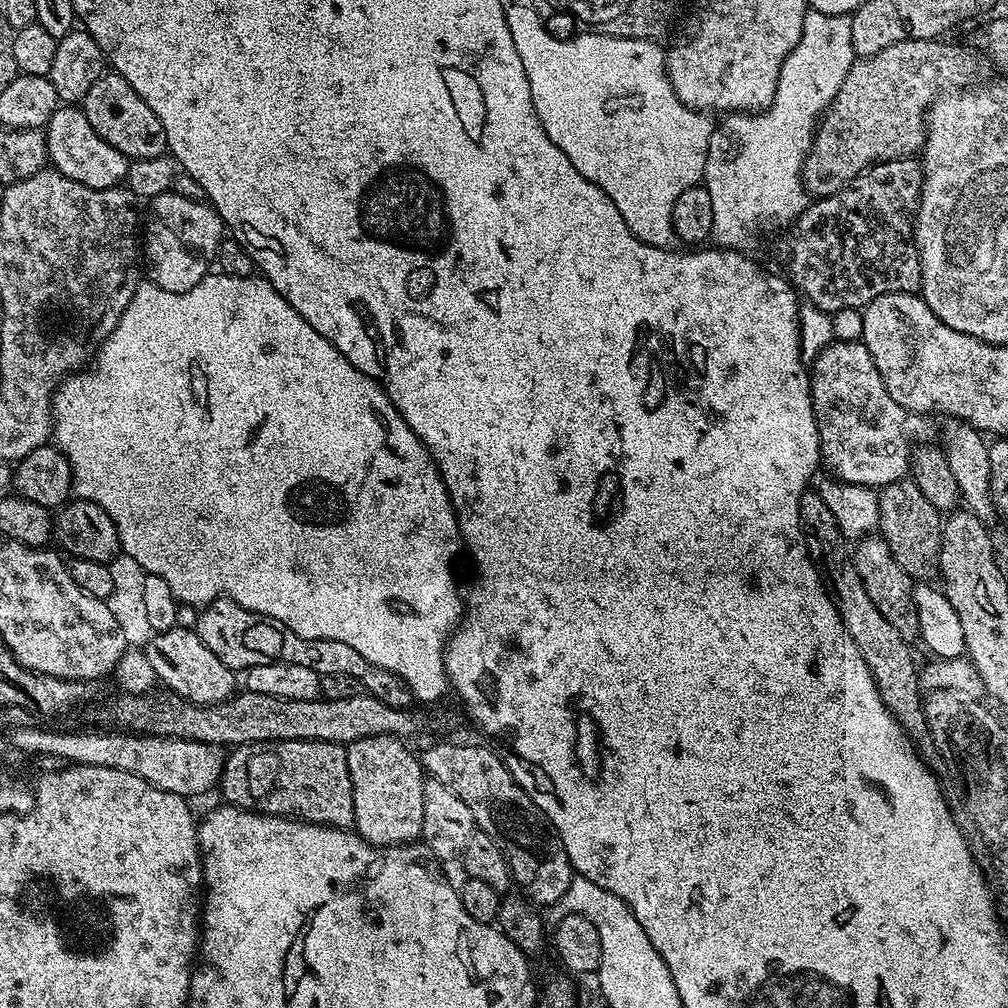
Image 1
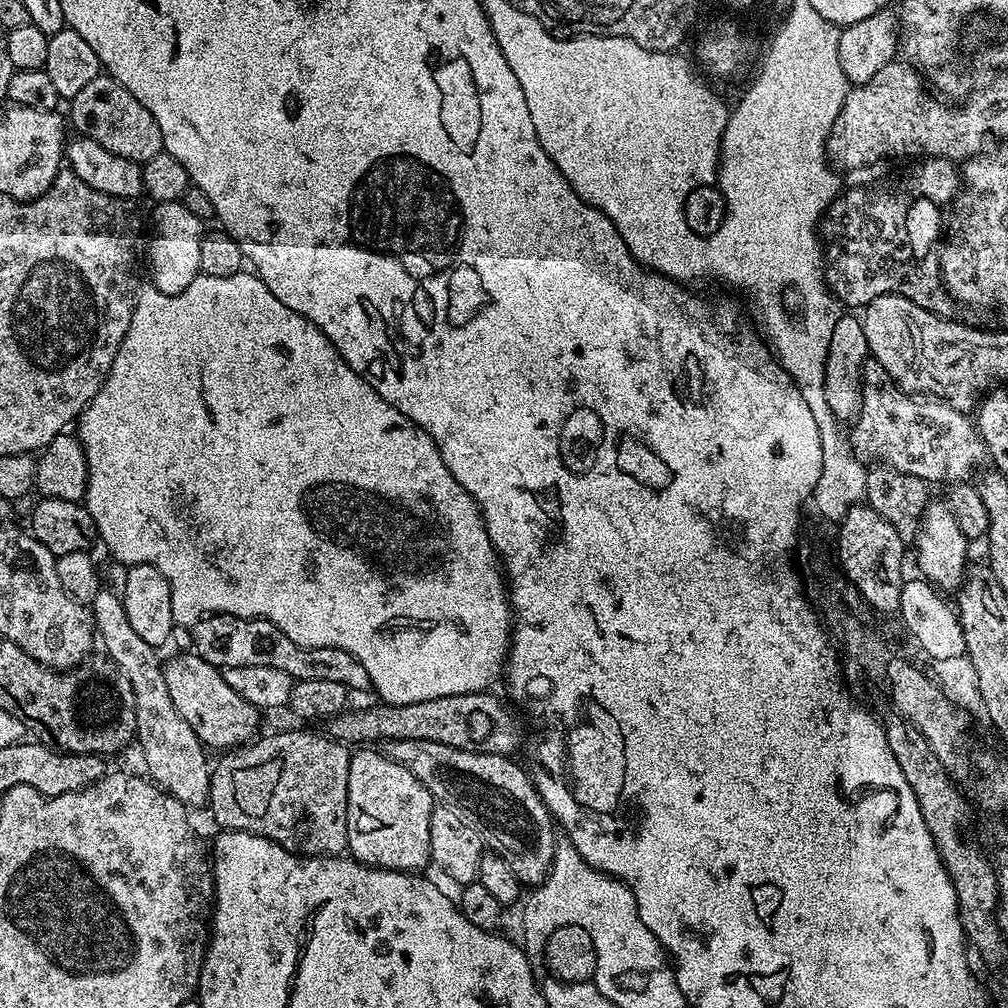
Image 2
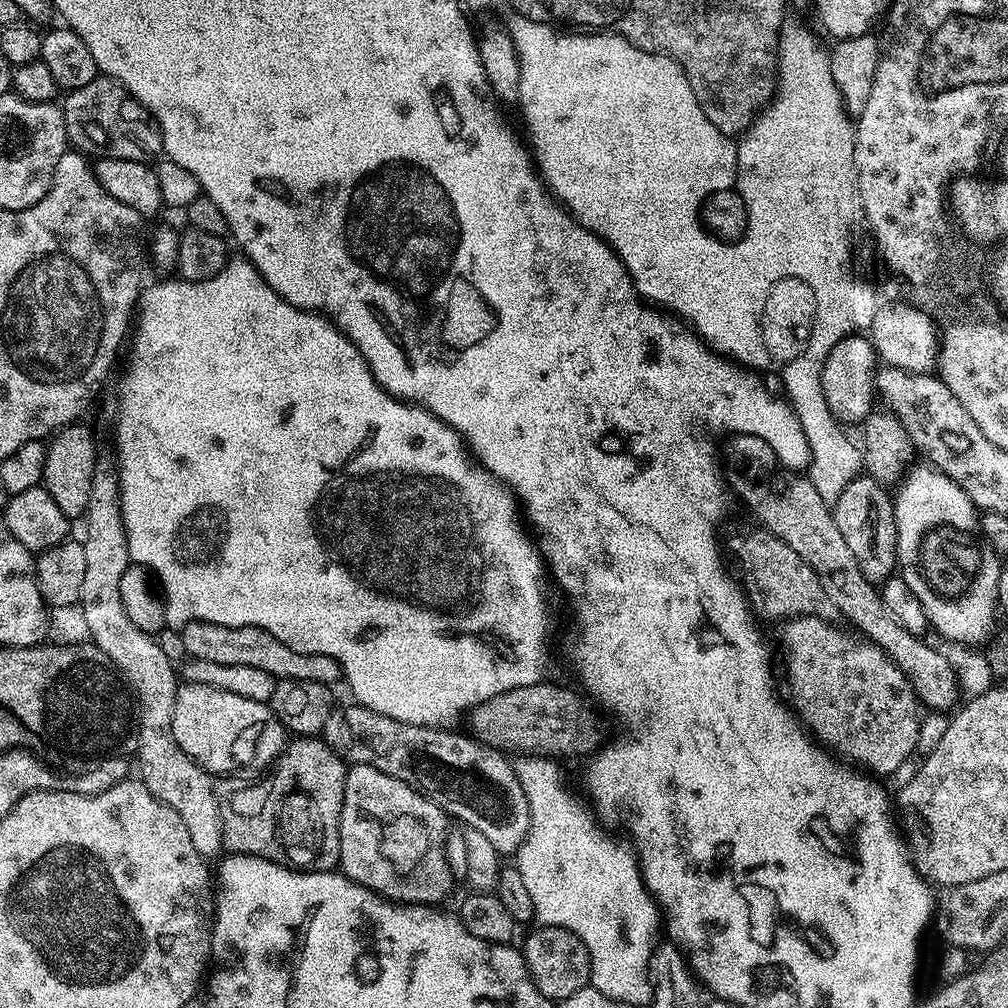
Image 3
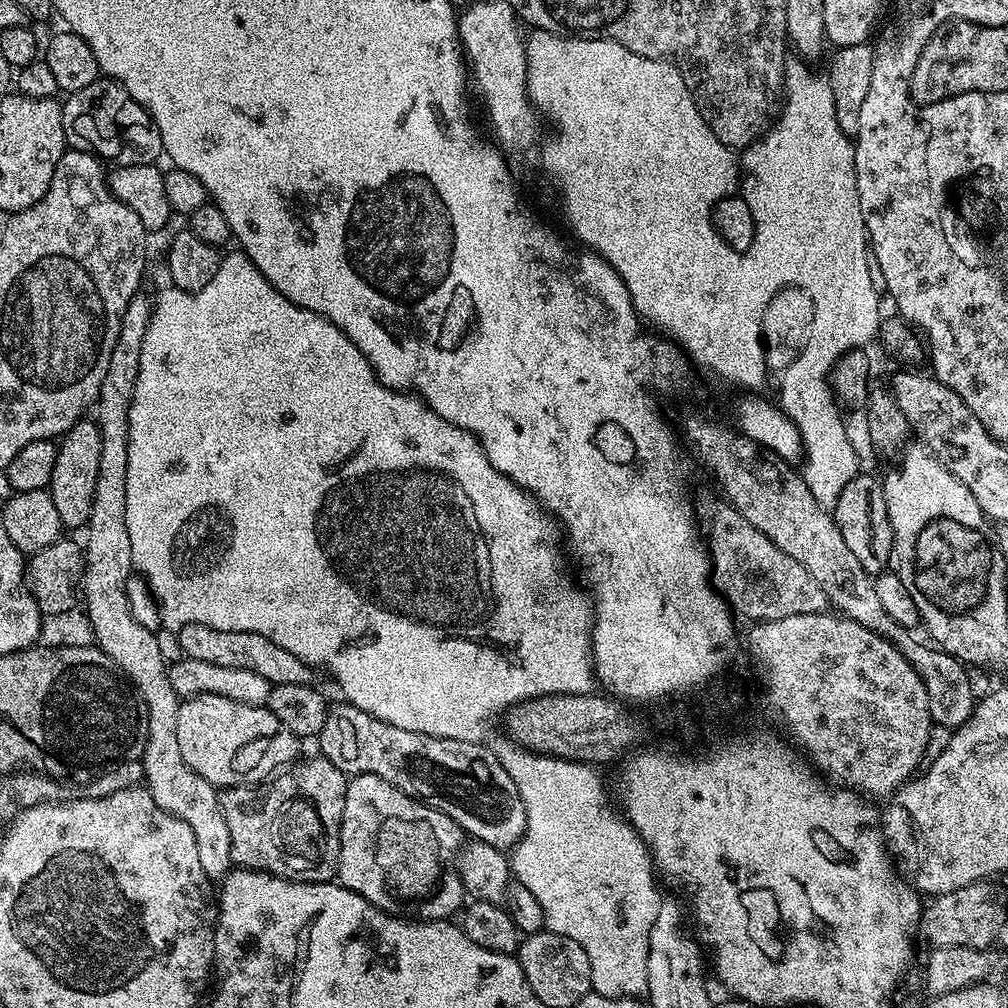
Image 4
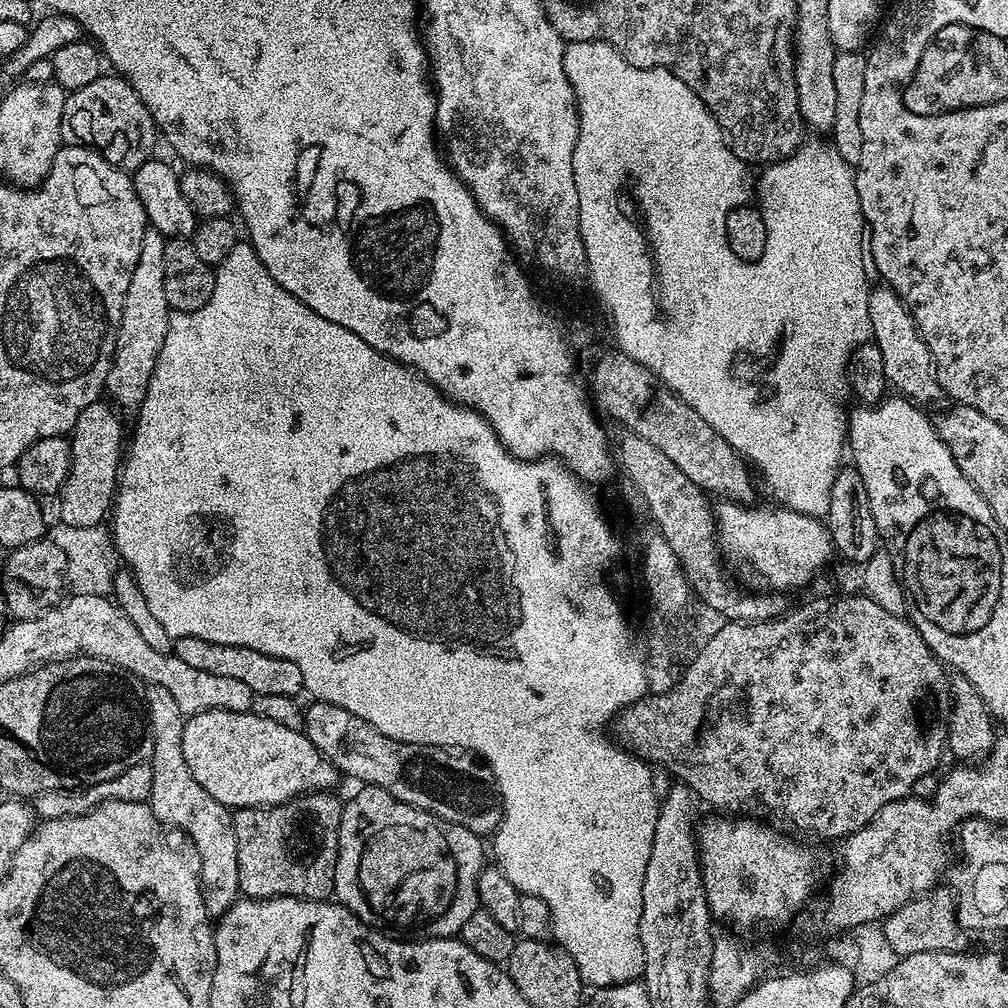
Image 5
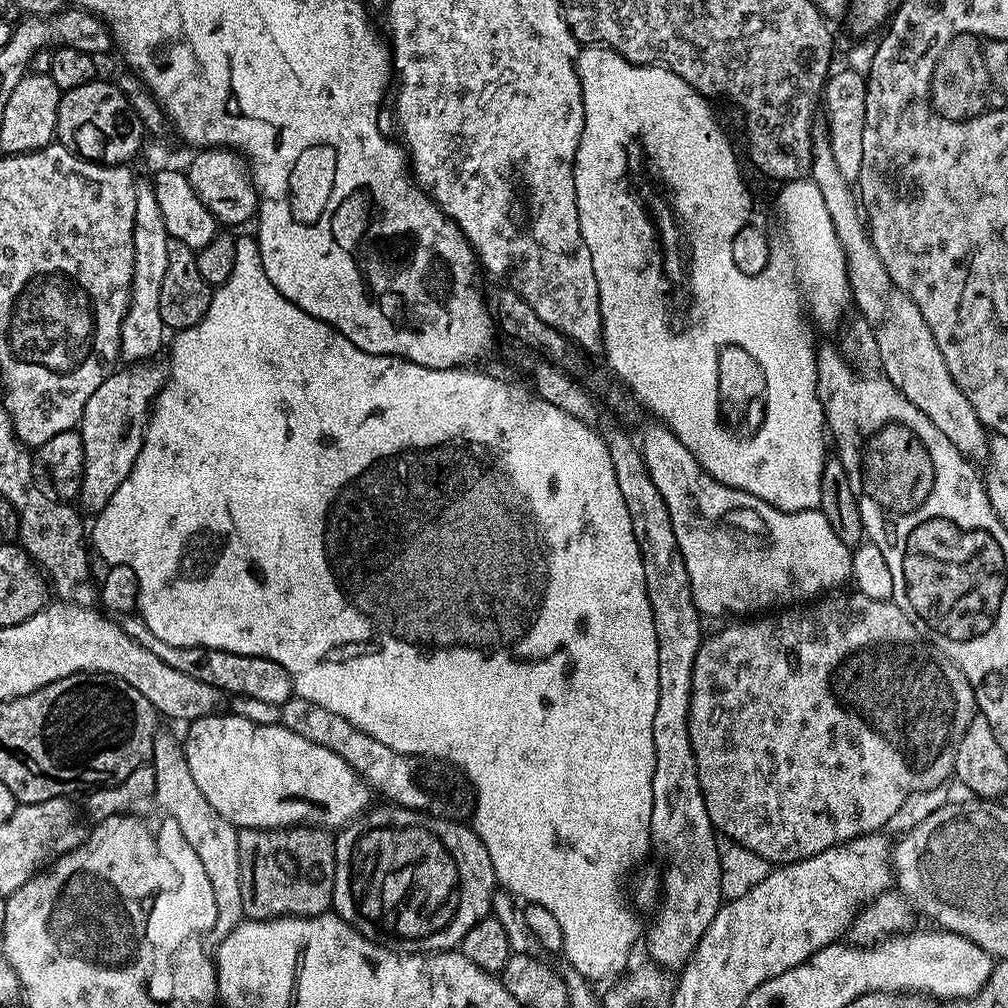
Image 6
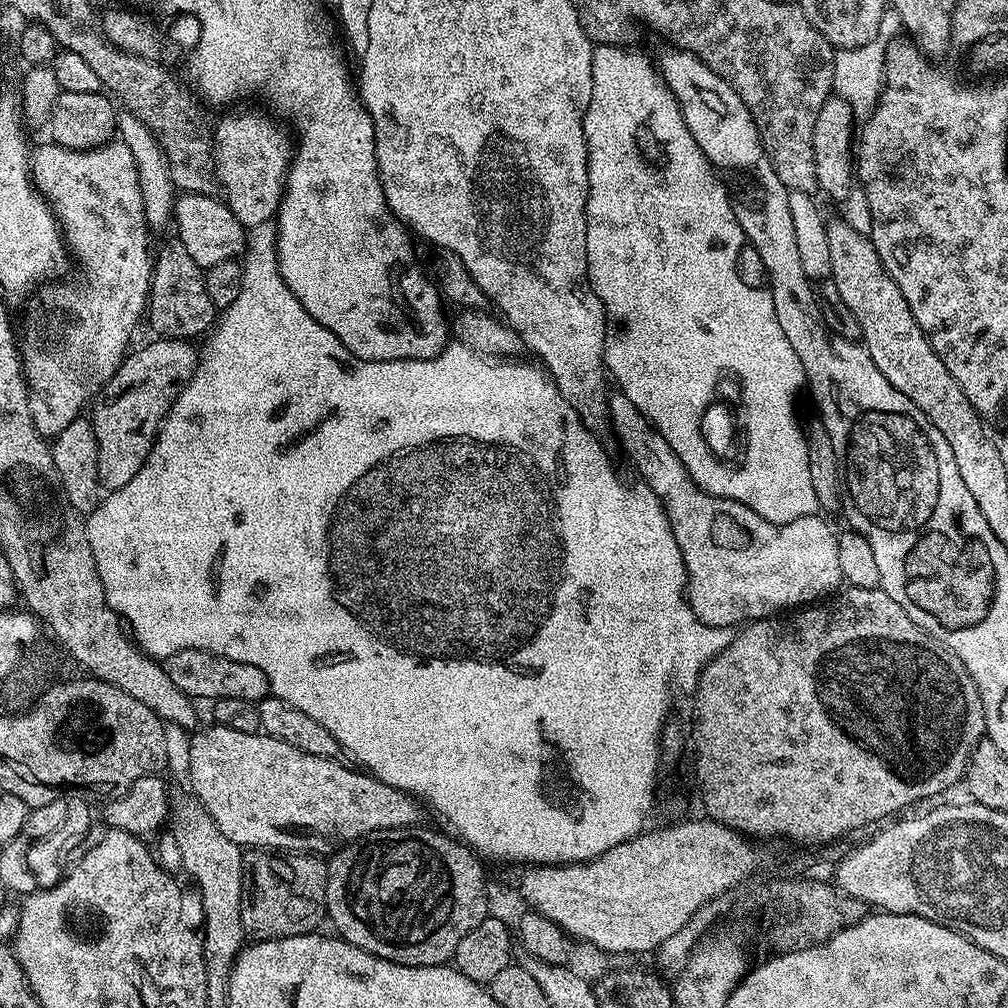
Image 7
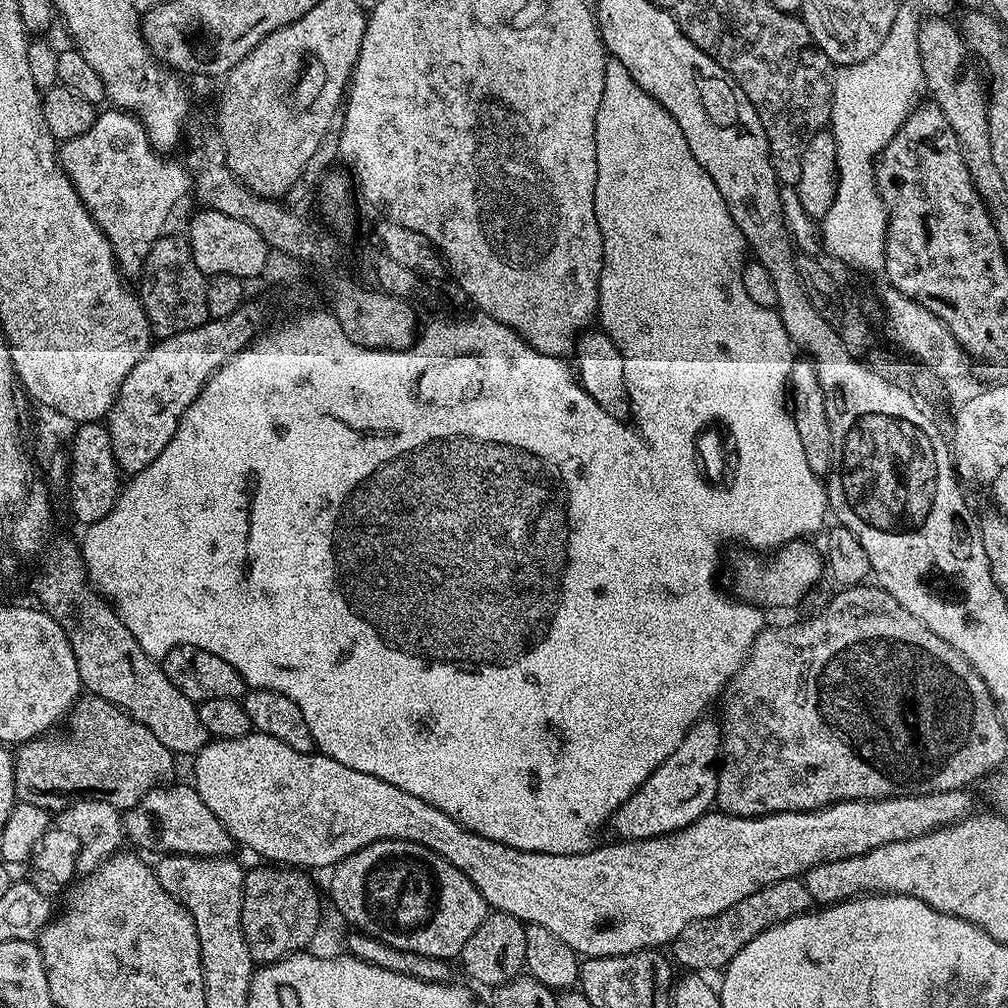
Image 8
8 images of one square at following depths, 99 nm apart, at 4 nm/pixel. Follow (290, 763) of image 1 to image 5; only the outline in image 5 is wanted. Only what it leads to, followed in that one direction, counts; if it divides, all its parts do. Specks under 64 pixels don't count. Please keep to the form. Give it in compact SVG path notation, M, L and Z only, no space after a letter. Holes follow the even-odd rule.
M331 791L307 792L284 804L266 808L238 808L232 812L234 838L238 842L238 882L241 893L254 900L271 896L299 896L302 900L326 900L335 893L342 800Z

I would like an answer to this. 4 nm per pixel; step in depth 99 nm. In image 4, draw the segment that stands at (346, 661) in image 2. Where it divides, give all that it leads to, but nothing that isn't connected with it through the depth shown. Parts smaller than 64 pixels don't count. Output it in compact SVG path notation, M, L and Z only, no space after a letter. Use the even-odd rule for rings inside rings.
M187 624L178 630L180 648L185 657L198 662L210 662L214 666L230 666L234 670L250 670L266 682L274 684L312 684L314 669L302 658L294 658L290 650L282 650L282 646L274 646L270 638L262 638L262 634L250 634L234 630L214 630L214 626Z

